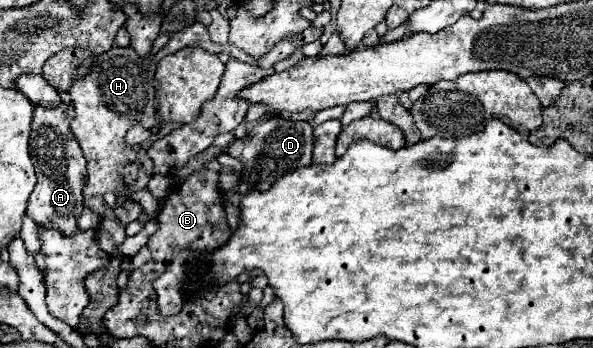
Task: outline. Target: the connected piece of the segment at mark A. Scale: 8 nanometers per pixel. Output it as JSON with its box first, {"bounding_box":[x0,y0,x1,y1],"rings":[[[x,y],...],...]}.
{"bounding_box":[27,106,87,236],"rings":[[[57,106],[57,108],[35,108],[33,124],[31,124],[31,138],[29,150],[31,160],[37,172],[37,184],[33,194],[29,196],[27,216],[41,228],[59,230],[63,236],[75,236],[79,232],[77,220],[83,212],[83,188],[87,182],[85,176],[85,158],[83,152],[69,128],[73,120],[71,106]]]}

